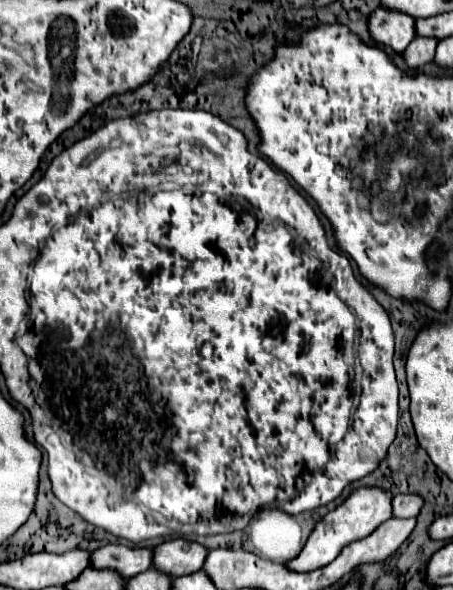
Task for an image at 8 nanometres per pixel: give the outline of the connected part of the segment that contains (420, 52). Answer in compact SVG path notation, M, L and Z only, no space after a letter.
M413 39L403 53L403 59L409 69L419 69L429 63L435 55L437 39Z

